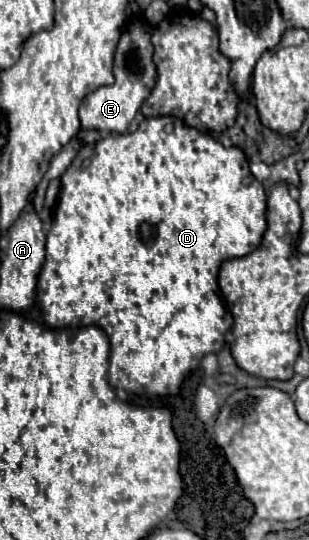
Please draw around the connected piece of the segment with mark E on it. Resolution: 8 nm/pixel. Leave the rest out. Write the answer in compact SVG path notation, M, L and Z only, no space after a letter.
M131 18L121 40L115 50L115 66L113 66L115 82L105 88L97 88L95 92L87 94L79 106L79 120L81 128L85 130L101 130L101 132L125 132L133 122L137 110L141 108L143 100L151 94L157 68L153 64L153 44L151 34L147 30L147 22L143 18Z

